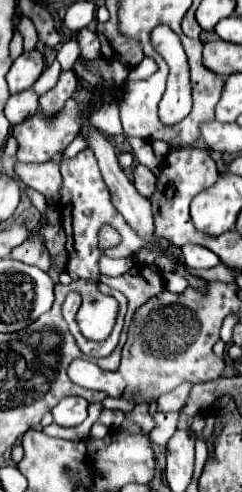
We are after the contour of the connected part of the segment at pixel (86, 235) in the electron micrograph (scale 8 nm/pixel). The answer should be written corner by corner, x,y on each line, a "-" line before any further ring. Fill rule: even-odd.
85,148
75,158
65,160
61,164
61,174
63,174
61,204
65,208
71,208
71,234
73,234
73,246
69,248
69,260
67,260
67,274
71,278
97,280
99,278
99,258
101,258
101,254
105,254
109,258
131,258
133,254
137,254
139,250
145,248
147,240
141,238
133,228
129,228
129,224
125,224
123,216
117,214
115,206
111,204
109,188
107,188
107,184
101,176
97,158
95,158
91,148
-
101,224
111,224
121,232
123,242
117,248
101,252
101,248
97,246
97,232
99,232

